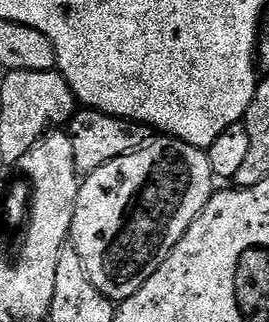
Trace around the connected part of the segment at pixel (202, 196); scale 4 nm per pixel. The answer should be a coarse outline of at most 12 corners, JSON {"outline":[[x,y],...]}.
{"outline":[[149,139],[83,177],[70,237],[129,300],[208,205],[207,151]]}

